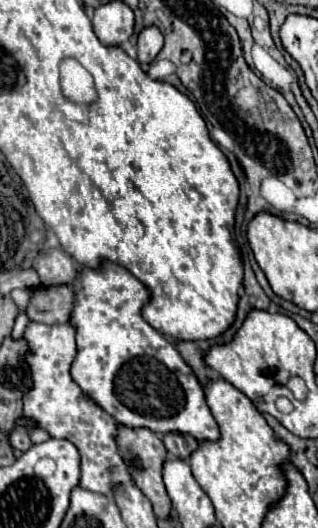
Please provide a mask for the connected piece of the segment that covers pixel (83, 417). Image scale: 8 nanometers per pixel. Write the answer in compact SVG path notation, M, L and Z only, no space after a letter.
M28 323L28 329L24 333L28 353L24 355L24 363L28 365L32 375L32 389L24 395L24 415L36 421L38 427L46 429L52 437L68 439L76 445L82 457L82 489L100 493L104 497L114 497L114 487L132 481L132 475L118 453L116 421L106 411L98 409L98 405L94 405L90 399L86 399L78 385L74 385L74 381L70 379L70 365L76 357L74 335L76 327L72 323Z

